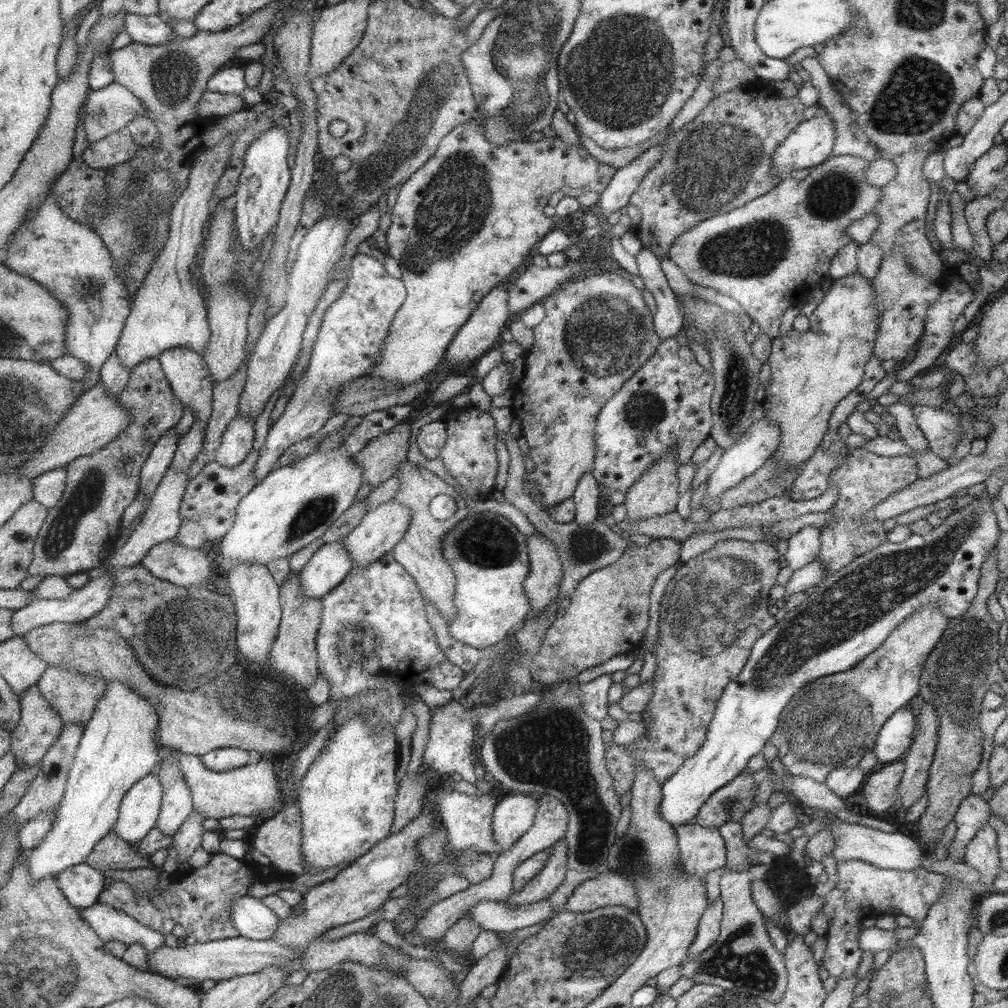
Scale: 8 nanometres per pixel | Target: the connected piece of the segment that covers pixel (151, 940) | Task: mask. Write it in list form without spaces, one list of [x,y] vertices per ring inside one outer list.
[[[97,900],[91,906],[79,907],[77,910],[81,920],[85,920],[89,928],[96,932],[104,943],[109,941],[119,941],[125,945],[141,943],[146,955],[153,953],[153,949],[165,945],[160,932],[143,926],[123,911],[115,910]]]

